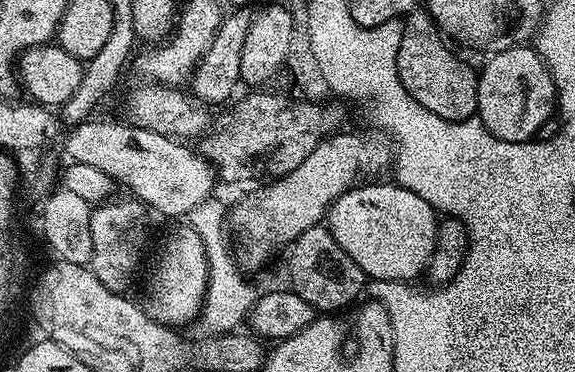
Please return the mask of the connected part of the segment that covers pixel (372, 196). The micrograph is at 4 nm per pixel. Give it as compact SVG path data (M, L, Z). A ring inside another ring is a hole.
M373 180L368 184L358 184L352 190L348 190L339 196L339 200L335 200L335 204L331 204L331 208L327 212L327 225L331 236L335 236L335 240L339 244L339 248L343 248L343 252L347 252L347 256L351 256L351 260L355 260L355 264L359 264L361 271L365 273L366 279L376 280L379 282L407 282L412 283L413 278L417 278L420 274L426 273L431 256L435 252L435 242L437 240L437 227L439 225L438 211L434 210L431 204L427 204L427 200L423 200L423 196L415 196L415 192L411 192L407 188L397 185L396 181L377 182L381 180Z

